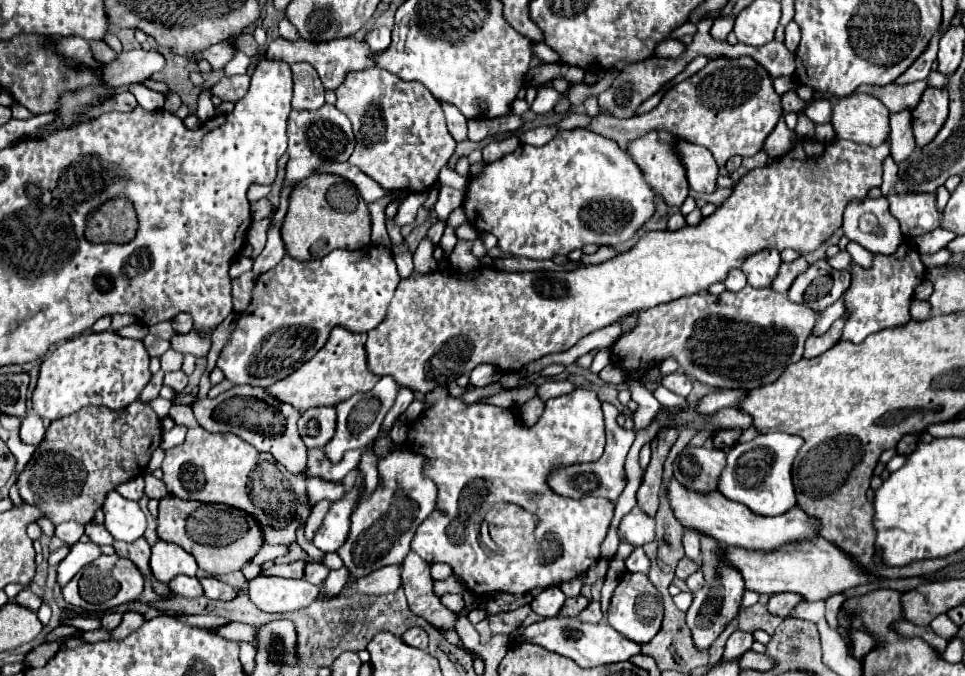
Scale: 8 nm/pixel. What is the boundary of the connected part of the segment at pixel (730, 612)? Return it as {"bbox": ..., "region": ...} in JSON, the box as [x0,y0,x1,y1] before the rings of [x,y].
{"bbox":[686,533,744,647],"region":[[[698,533],[698,537],[702,545],[702,567],[700,569],[704,573],[706,585],[698,593],[694,593],[694,601],[686,613],[686,623],[692,631],[692,637],[696,639],[696,647],[710,647],[714,639],[724,631],[724,627],[738,615],[742,595],[744,595],[744,579],[740,577],[740,571],[736,571],[736,567],[726,563],[724,543],[720,543],[718,539],[710,535],[702,535],[702,533]]]}

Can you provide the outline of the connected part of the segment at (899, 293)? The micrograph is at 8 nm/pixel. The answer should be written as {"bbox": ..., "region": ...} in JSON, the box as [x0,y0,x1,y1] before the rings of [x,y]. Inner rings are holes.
{"bbox":[842,239,926,343],"region":[[[908,239],[900,243],[898,251],[892,255],[876,253],[872,267],[864,269],[858,263],[850,263],[852,267],[852,285],[844,293],[844,305],[846,305],[846,321],[842,329],[842,339],[852,343],[862,343],[868,335],[886,329],[904,325],[910,321],[910,303],[914,299],[914,289],[924,281],[926,277],[926,265],[920,259],[918,251],[912,251],[912,245]]]}

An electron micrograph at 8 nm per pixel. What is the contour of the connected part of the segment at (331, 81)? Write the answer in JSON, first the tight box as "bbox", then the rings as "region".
{"bbox":[266,37,372,89],"region":[[[278,37],[276,41],[272,41],[266,49],[266,59],[280,59],[280,61],[286,61],[286,63],[296,63],[296,61],[306,61],[310,65],[314,65],[314,69],[318,71],[322,83],[326,89],[336,89],[350,71],[362,71],[362,69],[368,69],[372,67],[372,51],[370,47],[364,43],[364,41],[356,41],[352,37],[348,39],[336,39],[332,43],[312,43],[312,41],[304,41],[304,39],[298,39],[298,41],[288,41],[288,39],[282,39]]]}

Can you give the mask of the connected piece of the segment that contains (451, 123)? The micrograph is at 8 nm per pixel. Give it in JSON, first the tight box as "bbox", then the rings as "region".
{"bbox":[440,101,466,141],"region":[[[440,101],[442,111],[446,115],[446,123],[448,123],[448,131],[456,141],[464,141],[466,139],[466,119],[464,115],[452,105],[452,103],[444,103]]]}

